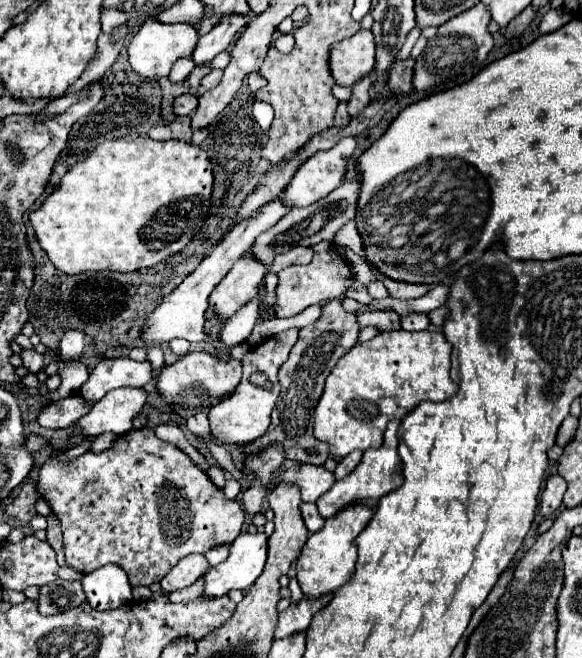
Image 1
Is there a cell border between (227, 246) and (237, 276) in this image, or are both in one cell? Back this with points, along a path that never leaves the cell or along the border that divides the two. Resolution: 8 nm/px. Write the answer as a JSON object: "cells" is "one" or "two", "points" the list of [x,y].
{"cells":"two","points":[[208,339],[204,333],[204,323],[210,295],[216,288],[216,285],[226,277],[234,263],[244,253],[249,252]]}

